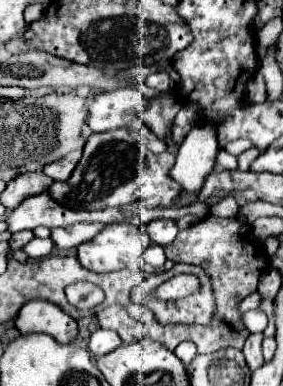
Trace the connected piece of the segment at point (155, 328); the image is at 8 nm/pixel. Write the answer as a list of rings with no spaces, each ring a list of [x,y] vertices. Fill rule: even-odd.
[[[207,216],[207,218],[203,218],[203,222],[187,228],[187,230],[181,230],[177,234],[177,238],[165,246],[165,256],[169,260],[199,264],[209,272],[209,276],[215,284],[215,298],[217,298],[215,318],[209,326],[205,326],[205,328],[203,326],[181,326],[181,324],[159,326],[159,324],[153,324],[153,320],[147,324],[141,324],[141,322],[133,320],[127,314],[127,310],[123,310],[123,338],[121,340],[125,344],[131,344],[131,342],[149,338],[149,340],[155,340],[155,342],[167,346],[169,350],[175,350],[179,342],[189,340],[197,346],[199,354],[211,354],[211,352],[217,352],[217,350],[229,348],[229,346],[241,350],[249,336],[249,330],[245,328],[243,314],[237,310],[237,306],[245,296],[249,296],[251,292],[257,290],[261,270],[265,270],[265,266],[267,266],[265,252],[261,250],[261,246],[255,246],[255,242],[253,244],[249,242],[247,232],[249,232],[249,226],[237,218]]]

